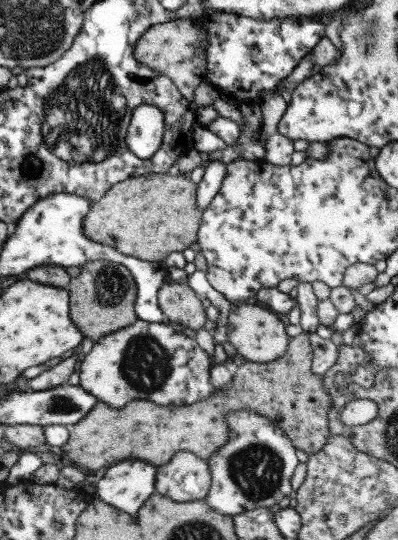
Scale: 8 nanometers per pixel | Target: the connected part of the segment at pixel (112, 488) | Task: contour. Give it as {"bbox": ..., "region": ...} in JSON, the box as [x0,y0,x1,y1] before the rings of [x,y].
{"bbox":[98,458,156,516],"region":[[[135,458],[122,460],[100,474],[98,496],[102,502],[134,516],[154,494],[154,482],[156,466]]]}

